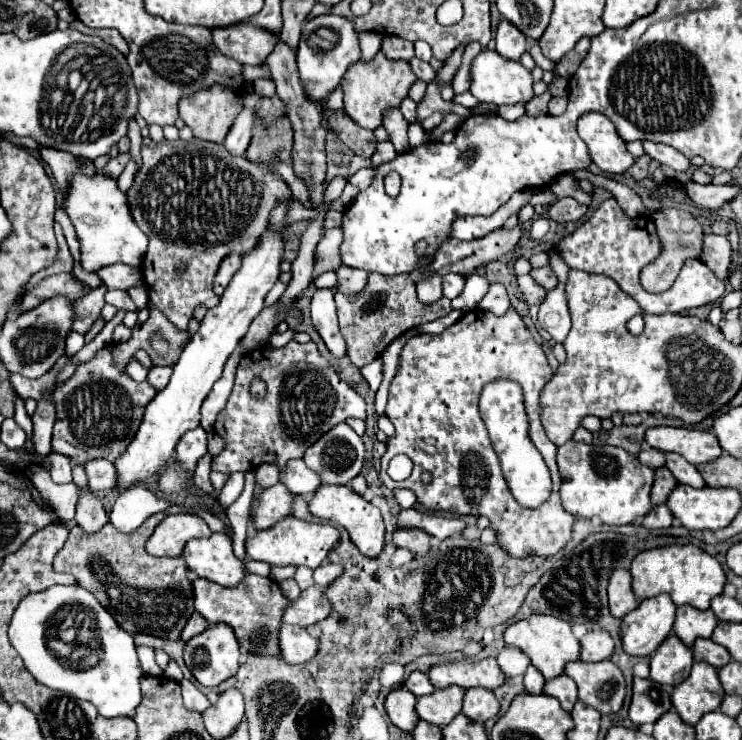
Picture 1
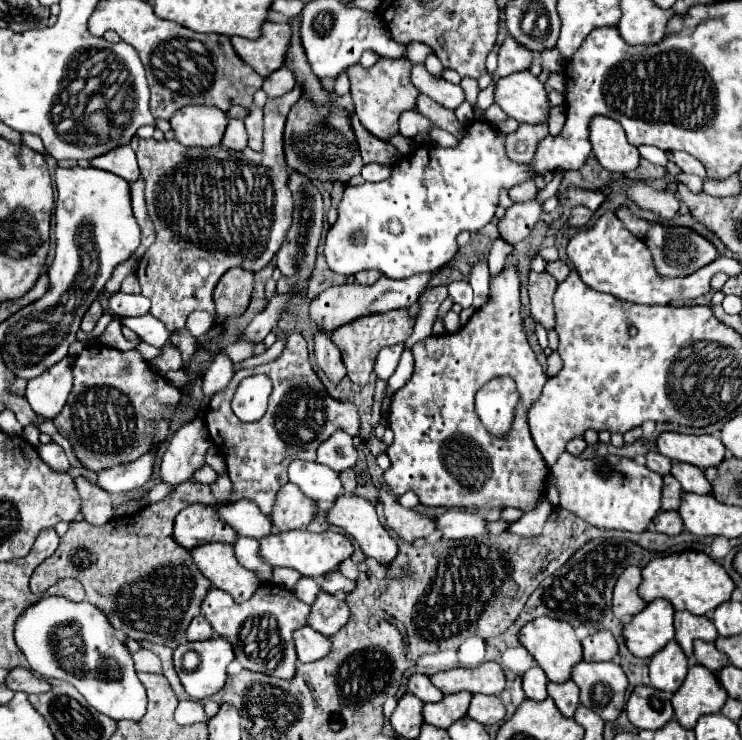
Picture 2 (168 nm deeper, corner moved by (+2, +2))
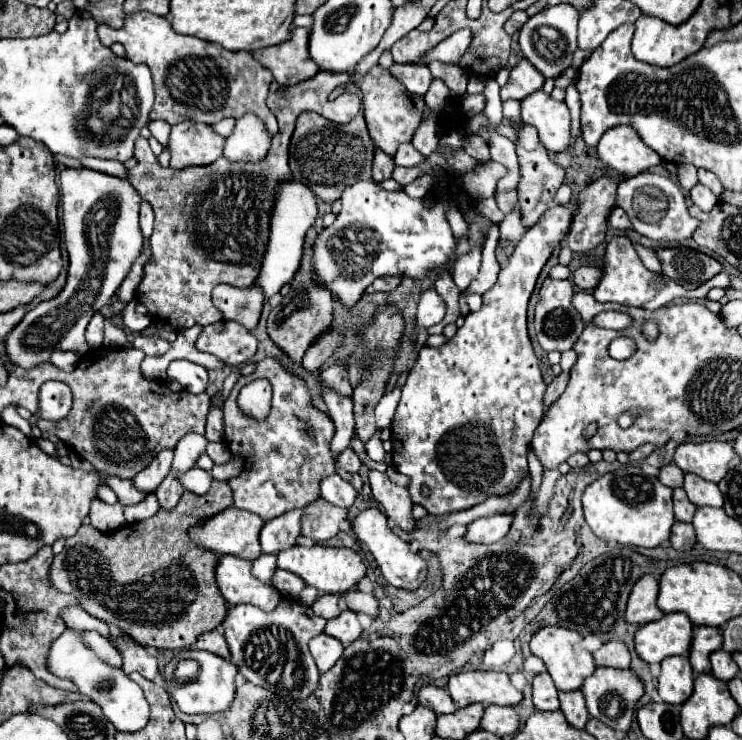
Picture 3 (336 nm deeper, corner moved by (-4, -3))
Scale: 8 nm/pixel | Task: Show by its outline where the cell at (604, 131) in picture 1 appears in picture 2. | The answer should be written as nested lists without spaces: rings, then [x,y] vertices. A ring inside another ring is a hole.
[[[593,116],[589,122],[589,140],[599,164],[609,172],[631,172],[639,164],[639,152],[625,138],[619,122],[605,116]]]

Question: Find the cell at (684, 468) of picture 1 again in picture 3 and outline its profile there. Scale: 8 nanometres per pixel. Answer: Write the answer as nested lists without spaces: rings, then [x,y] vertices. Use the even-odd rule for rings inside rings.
[[[685,473],[685,485],[683,485],[683,489],[687,491],[691,503],[697,505],[697,507],[703,507],[703,505],[721,507],[723,505],[723,493],[711,481],[703,481],[701,477]]]

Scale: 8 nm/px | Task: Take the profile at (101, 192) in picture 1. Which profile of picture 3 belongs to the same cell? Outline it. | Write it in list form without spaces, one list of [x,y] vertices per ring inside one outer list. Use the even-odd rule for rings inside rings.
[[[67,167],[61,171],[59,181],[69,275],[65,289],[55,299],[39,303],[35,309],[31,309],[5,341],[11,363],[23,369],[49,361],[51,353],[59,349],[81,355],[89,351],[85,343],[87,323],[115,297],[143,245],[139,229],[141,197],[127,179],[85,167]]]

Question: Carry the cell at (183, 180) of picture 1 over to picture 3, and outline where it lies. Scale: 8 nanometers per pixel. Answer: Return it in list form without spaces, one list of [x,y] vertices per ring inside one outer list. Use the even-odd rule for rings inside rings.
[[[319,71],[313,79],[287,87],[283,93],[269,93],[267,107],[273,111],[283,131],[273,135],[269,155],[259,163],[249,165],[217,159],[207,167],[175,171],[157,163],[147,139],[137,139],[133,155],[137,165],[127,171],[127,181],[135,185],[155,213],[155,229],[151,235],[155,261],[145,265],[145,277],[137,289],[137,301],[147,307],[155,321],[181,327],[211,325],[223,319],[219,309],[211,303],[211,291],[215,285],[253,285],[267,247],[273,191],[279,181],[291,179],[287,155],[295,119],[303,111],[319,111],[325,115],[329,109],[327,95],[349,81],[349,73]]]

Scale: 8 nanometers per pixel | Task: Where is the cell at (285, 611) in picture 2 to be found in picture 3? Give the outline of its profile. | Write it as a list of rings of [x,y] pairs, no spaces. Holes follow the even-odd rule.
[[[285,597],[277,609],[265,613],[255,605],[235,605],[227,611],[223,621],[225,639],[229,643],[231,661],[239,673],[253,685],[271,689],[277,695],[293,699],[307,699],[319,685],[319,669],[311,657],[307,643],[315,635],[321,635],[327,621],[317,617],[311,607]]]

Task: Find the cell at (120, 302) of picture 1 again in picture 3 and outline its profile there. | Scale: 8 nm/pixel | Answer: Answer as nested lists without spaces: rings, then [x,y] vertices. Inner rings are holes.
[[[133,299],[133,301],[123,309],[121,317],[123,317],[123,323],[127,325],[127,329],[133,331],[133,333],[141,333],[141,331],[147,329],[149,323],[151,323],[149,311],[147,311],[137,299]]]

